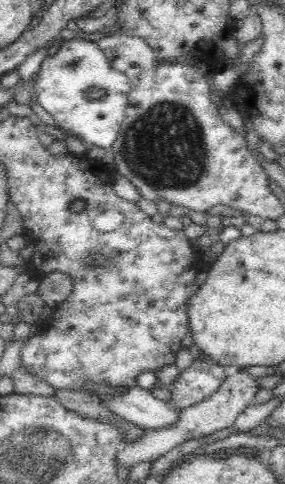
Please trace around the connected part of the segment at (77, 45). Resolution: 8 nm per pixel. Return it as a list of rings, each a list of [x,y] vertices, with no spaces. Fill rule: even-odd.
[[[67,36],[56,54],[47,55],[42,60],[30,97],[32,104],[40,105],[52,116],[54,126],[63,134],[78,137],[90,147],[108,150],[124,120],[130,89],[131,79],[109,63],[104,51],[94,41]],[[95,89],[102,90],[104,97],[91,99],[88,93]]]

